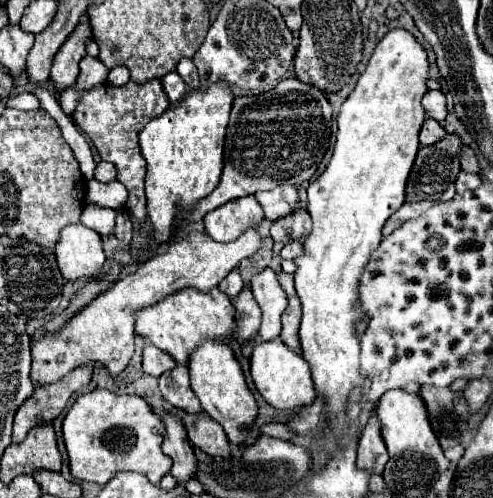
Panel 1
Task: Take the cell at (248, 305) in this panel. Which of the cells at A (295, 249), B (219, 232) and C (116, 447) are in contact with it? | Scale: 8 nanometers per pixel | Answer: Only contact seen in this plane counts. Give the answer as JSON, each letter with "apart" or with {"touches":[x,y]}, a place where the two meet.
{"A":"apart","B":"apart","C":"apart"}

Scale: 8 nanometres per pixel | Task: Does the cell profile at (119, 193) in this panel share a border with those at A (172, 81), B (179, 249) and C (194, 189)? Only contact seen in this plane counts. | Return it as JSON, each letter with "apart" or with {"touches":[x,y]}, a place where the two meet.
{"A":"apart","B":"apart","C":"apart"}

